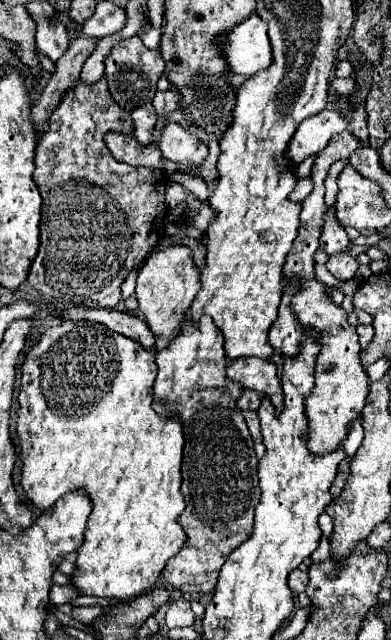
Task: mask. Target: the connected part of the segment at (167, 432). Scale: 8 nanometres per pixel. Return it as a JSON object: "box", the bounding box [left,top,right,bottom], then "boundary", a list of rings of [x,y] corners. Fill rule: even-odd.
{"box":[17,321,187,597],"boundary":[[[65,321],[57,327],[47,329],[41,335],[41,341],[27,353],[27,359],[23,361],[23,373],[21,373],[21,385],[19,385],[19,419],[17,419],[17,435],[21,439],[21,455],[23,455],[23,489],[27,497],[41,509],[49,509],[61,495],[65,495],[71,489],[77,489],[85,485],[91,503],[93,503],[93,513],[89,516],[84,542],[81,549],[77,551],[77,573],[73,575],[73,585],[83,593],[83,595],[97,595],[97,597],[137,597],[141,593],[147,593],[155,587],[165,563],[177,555],[185,545],[187,537],[183,527],[179,525],[179,515],[185,509],[185,499],[181,493],[181,461],[183,461],[183,423],[179,421],[177,415],[171,417],[161,417],[159,413],[153,411],[151,401],[153,401],[153,381],[155,381],[155,361],[153,353],[143,349],[137,341],[131,341],[111,329],[105,329],[99,323],[93,321]]]}

